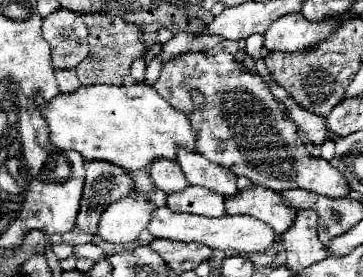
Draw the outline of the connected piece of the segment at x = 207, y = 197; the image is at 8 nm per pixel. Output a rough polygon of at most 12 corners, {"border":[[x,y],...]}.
{"border":[[197,186],[169,194],[173,212],[225,216],[225,198]]}

